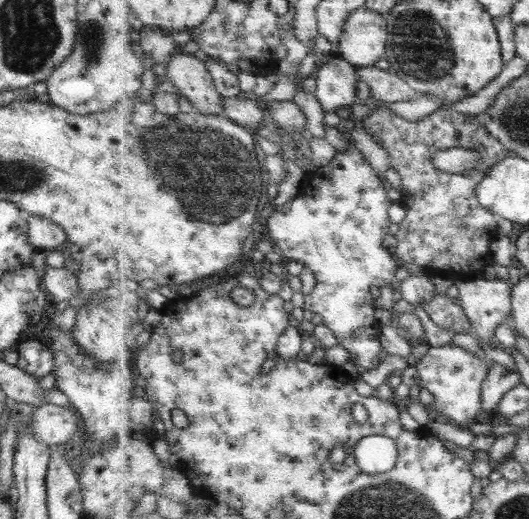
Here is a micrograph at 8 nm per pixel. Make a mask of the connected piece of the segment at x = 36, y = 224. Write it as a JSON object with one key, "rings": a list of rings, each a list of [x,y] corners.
{"rings":[[[37,215],[26,217],[26,236],[36,251],[61,248],[66,238],[64,231],[58,225]]]}

